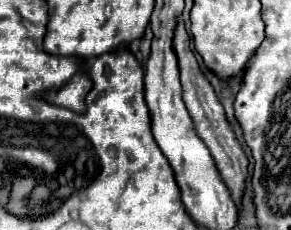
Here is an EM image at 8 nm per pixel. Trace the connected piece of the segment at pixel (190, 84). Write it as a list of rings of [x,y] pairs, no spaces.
[[[182,17],[178,19],[178,27],[176,27],[176,33],[174,33],[174,51],[178,55],[178,65],[180,65],[180,81],[182,81],[182,101],[194,121],[194,129],[196,133],[200,135],[200,139],[204,141],[204,145],[210,149],[210,155],[216,163],[216,169],[220,171],[222,175],[222,181],[228,185],[228,191],[232,195],[232,201],[236,203],[238,209],[242,209],[242,197],[244,197],[244,189],[246,189],[246,179],[248,179],[248,159],[246,159],[246,153],[242,149],[242,145],[238,143],[228,119],[226,119],[226,113],[224,113],[224,107],[222,103],[218,101],[212,85],[208,83],[208,79],[202,75],[198,63],[196,63],[196,57],[194,53],[190,51],[190,37],[184,29],[184,23],[182,23]]]

